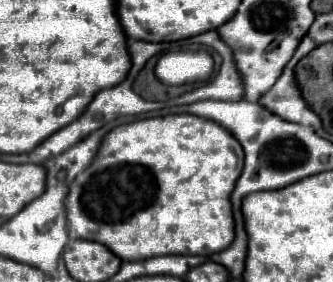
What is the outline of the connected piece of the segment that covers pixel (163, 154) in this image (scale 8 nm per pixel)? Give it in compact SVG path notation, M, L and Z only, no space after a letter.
M164 115L118 125L104 135L90 167L68 187L66 219L70 237L102 243L122 261L178 253L210 257L234 241L230 191L242 167L244 153L240 143L214 121L196 115Z

